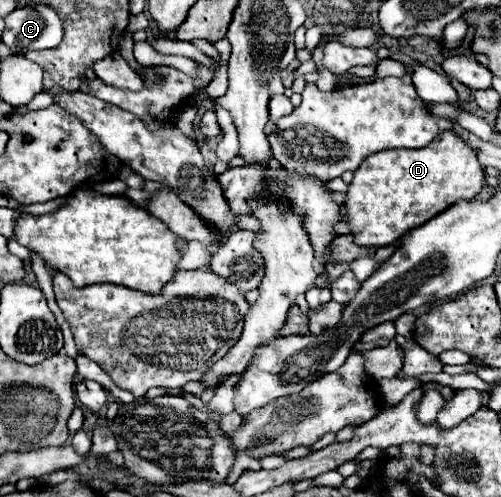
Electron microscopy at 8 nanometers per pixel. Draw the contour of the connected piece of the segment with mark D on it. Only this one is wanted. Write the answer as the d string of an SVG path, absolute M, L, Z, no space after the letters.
M444 132L436 136L428 146L416 150L384 150L368 156L364 164L354 172L344 196L346 222L350 234L358 246L388 246L396 244L408 230L422 226L430 218L448 210L458 200L474 200L484 186L484 172L476 158L476 152L466 146L454 132Z

